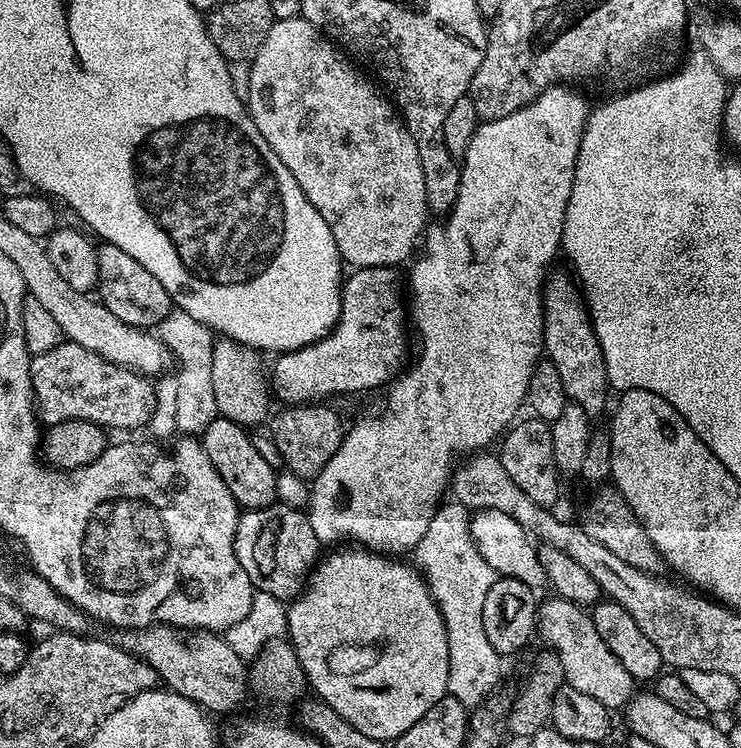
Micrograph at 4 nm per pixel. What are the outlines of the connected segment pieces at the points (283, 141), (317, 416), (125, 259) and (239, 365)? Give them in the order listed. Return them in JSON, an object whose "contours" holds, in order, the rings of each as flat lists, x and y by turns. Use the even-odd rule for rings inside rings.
{"contours":[[[303,16,276,20,270,26,270,34,266,34,266,42,262,42,262,50,258,50,256,57,250,61,252,68,246,107,252,116,254,126,258,126,262,138,266,138,270,150,274,150,282,166,286,166,286,170,294,174,298,186,302,186,302,194,306,194,314,210,318,210,318,214,326,218,326,226,330,226,330,234,334,234,334,242,340,251,341,261,345,265,352,264,348,266,353,269,369,268,370,266,382,266,383,268,400,266,404,259,407,261,417,251,418,241,425,235,426,225,429,223,427,220,430,219,426,182,422,178,422,162,418,162,418,146,414,146,414,138,410,138,410,130,398,115,393,101,371,79,368,81,366,77,359,76,347,62,349,63,338,51,337,45]],[[305,402,284,406,270,420,270,435,282,454,284,468,309,482,316,479,316,475,322,470,322,466,326,466,326,462,330,462,330,458,334,458,338,446,344,441,346,424,340,421,340,416,334,409,327,408,326,405,324,402]],[[104,242,96,249,98,258,98,300,109,308,115,317,132,327,152,330,162,323,173,311,174,303,166,286,138,262,138,258,130,258,126,250,118,250,118,246]],[[220,338,215,341,215,344,213,346,213,384,214,384,214,397,215,401,217,403,217,410,219,412,219,415,225,416,226,418,230,418,230,422,234,422,235,424,241,424,245,430,256,430,259,429,261,426,259,426,260,423,267,421,270,416,270,411,268,412,268,396,270,400,270,380,269,377,266,375,266,368,264,372,264,360,265,357,261,355,257,349,251,348,248,344,240,344,237,340,230,340,227,338]]]}

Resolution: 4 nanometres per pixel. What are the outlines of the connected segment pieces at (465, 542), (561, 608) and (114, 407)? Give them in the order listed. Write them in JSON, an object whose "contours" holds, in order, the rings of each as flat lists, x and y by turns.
{"contours":[[[459,502,448,503,441,503,434,518,430,518,430,526,426,526,426,534,422,534,422,542,418,542,418,546,414,549,414,556,420,559,419,571,428,583,428,587,431,588,432,596,446,622,450,646,447,695,458,698,458,702,477,700,479,705,483,705,500,680,500,664,502,664,502,657,494,650,494,646,490,646,490,638,486,638,486,626,482,626,482,605,486,602,486,594,490,594,490,586,498,577,496,571,486,562,486,558,482,558,482,554,476,548,476,543,472,541,468,525,469,509]],[[551,599,539,605,538,636,548,643,545,645,554,654,558,654,566,683,574,686,574,690,582,690,582,694,590,694,590,698,602,702,602,706,610,710,623,709,634,695,634,681,626,666,622,666,606,647,606,642,602,642,591,615,581,605,572,600]],[[65,342,54,346,54,350,46,350,46,354,32,356,32,399,37,417,48,426,67,420,85,420,99,424,105,430,144,428,154,410,155,392,149,377,107,361,94,350,74,343]]]}

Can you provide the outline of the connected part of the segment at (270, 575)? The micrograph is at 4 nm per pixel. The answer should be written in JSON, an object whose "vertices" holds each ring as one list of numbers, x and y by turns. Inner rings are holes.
{"vertices":[[279,502,245,511,241,515,234,550,242,570,246,570,252,579,253,589,283,602,295,600,304,591,312,569,322,556,322,545,318,534,314,534,314,526,310,526,307,511],[252,528,272,528,261,534,257,548,252,548]]}

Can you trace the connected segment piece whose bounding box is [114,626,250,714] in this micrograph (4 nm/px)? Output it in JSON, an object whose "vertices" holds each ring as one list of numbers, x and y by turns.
{"vertices":[[149,626,135,630,120,630,115,633,115,643,121,650,144,660,158,674,163,685,179,696,190,698,198,707,203,708,205,713,232,712,248,696,248,684,250,688,249,665,239,657,227,644,225,637,220,634,192,634,187,640,187,635,181,634,171,626]]}

